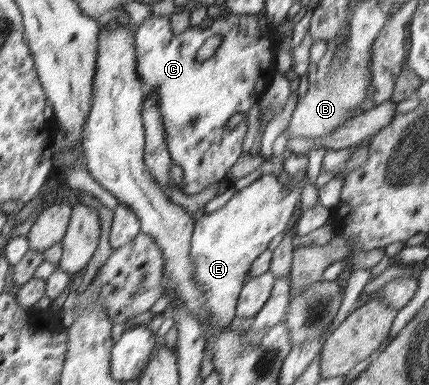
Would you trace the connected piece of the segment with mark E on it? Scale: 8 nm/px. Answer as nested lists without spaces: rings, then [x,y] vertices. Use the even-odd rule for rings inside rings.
[[[305,168],[300,169],[294,175],[290,175],[290,180],[286,186],[275,174],[267,171],[261,177],[253,181],[247,187],[237,192],[219,210],[211,214],[204,214],[197,222],[190,239],[189,257],[194,269],[194,281],[204,285],[205,308],[209,314],[215,317],[213,329],[225,328],[228,321],[235,320],[236,302],[240,294],[241,281],[249,273],[251,263],[267,249],[269,242],[281,231],[286,232],[287,228],[293,223],[299,213],[302,187],[302,179],[306,177]]]

